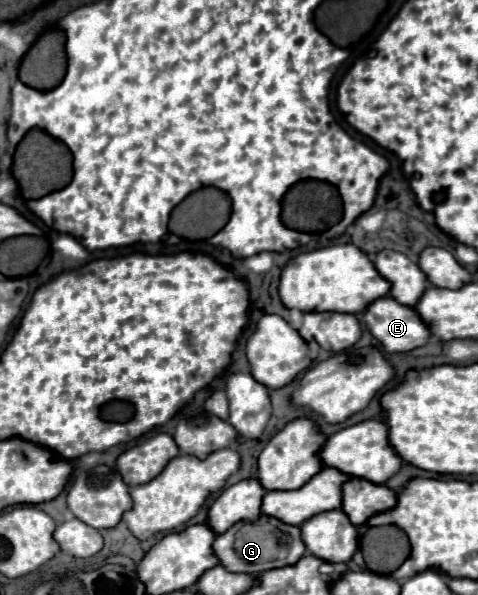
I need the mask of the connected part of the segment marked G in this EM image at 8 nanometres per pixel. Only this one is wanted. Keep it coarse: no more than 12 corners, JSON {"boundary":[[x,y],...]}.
{"boundary":[[274,517],[240,521],[212,549],[230,573],[288,565],[300,529]]}

